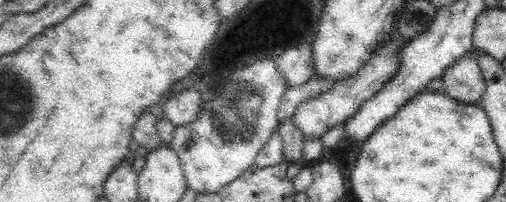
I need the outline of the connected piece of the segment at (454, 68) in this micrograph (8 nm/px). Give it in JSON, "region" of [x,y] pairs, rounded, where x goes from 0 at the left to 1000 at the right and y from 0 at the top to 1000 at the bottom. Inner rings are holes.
{"region":[[[933,262],[903,292],[870,376],[879,426],[879,465],[921,515],[949,515],[960,441],[953,347]]]}

